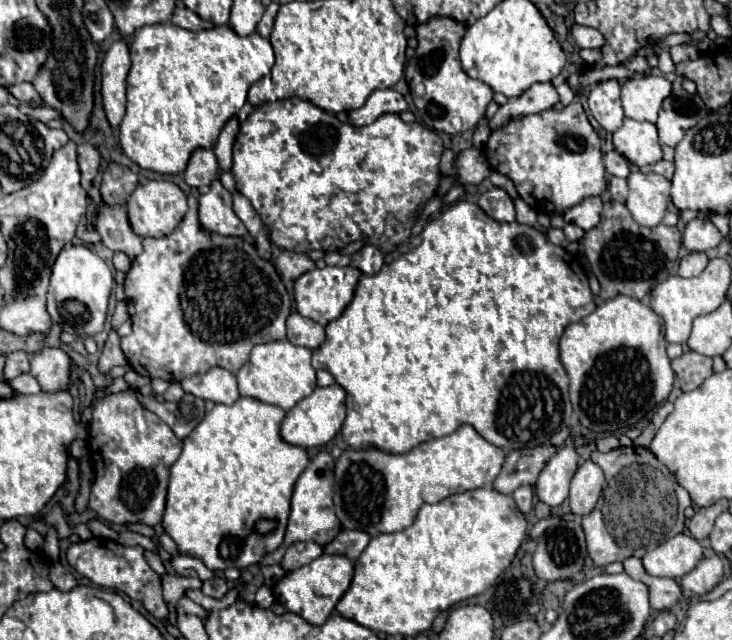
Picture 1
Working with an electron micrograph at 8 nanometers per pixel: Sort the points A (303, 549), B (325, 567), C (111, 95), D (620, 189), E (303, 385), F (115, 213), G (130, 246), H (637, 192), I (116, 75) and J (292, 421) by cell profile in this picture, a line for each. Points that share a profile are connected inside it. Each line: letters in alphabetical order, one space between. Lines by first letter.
A
B
C I
D
E
F G
H
J

